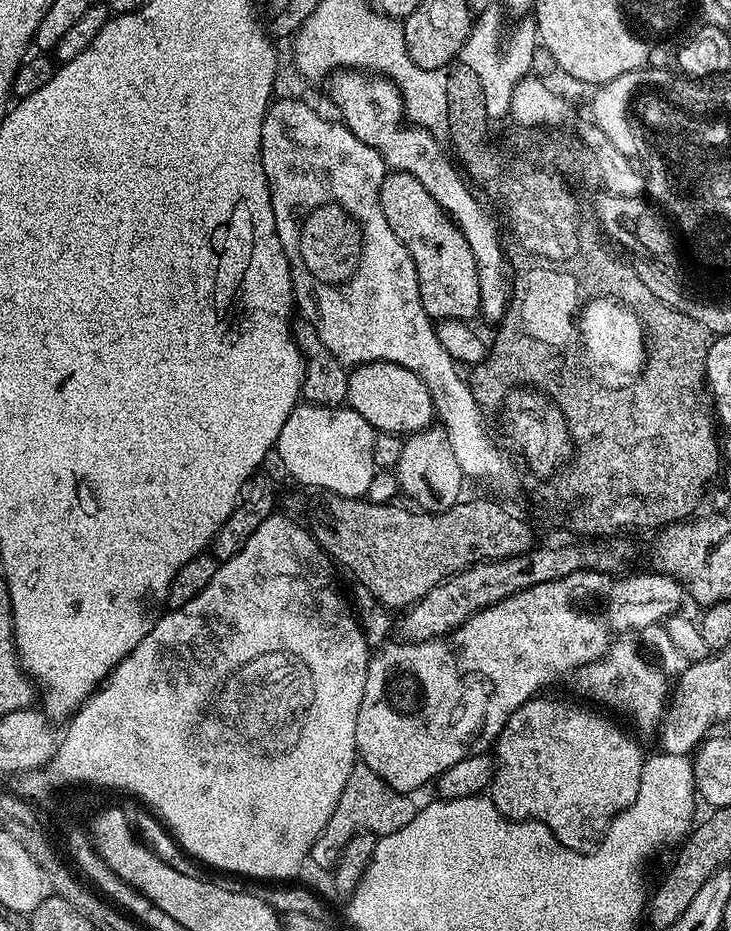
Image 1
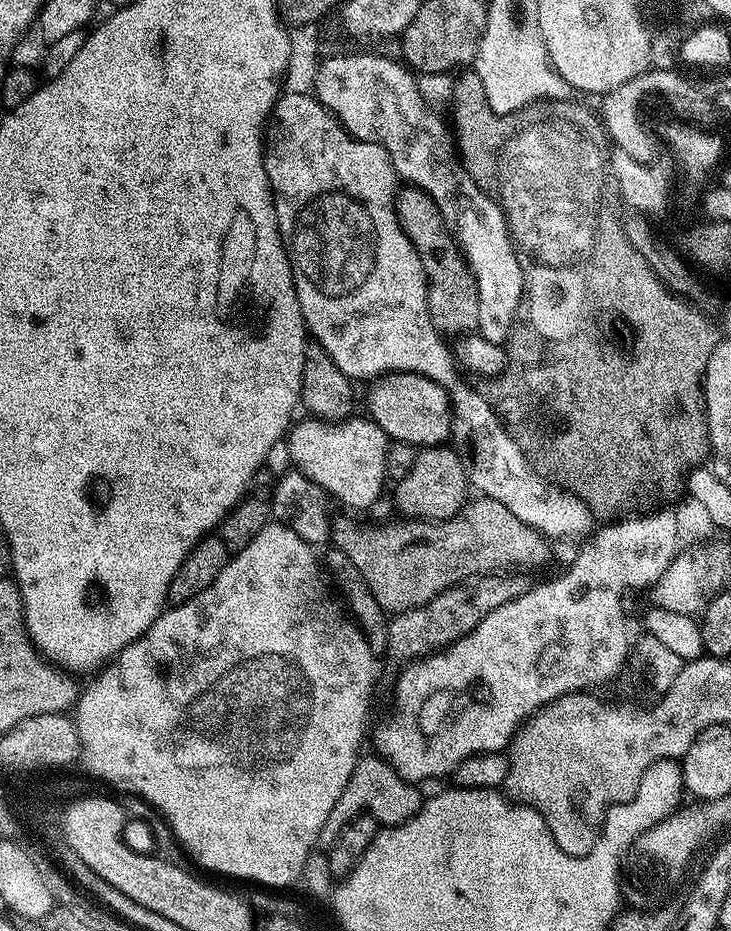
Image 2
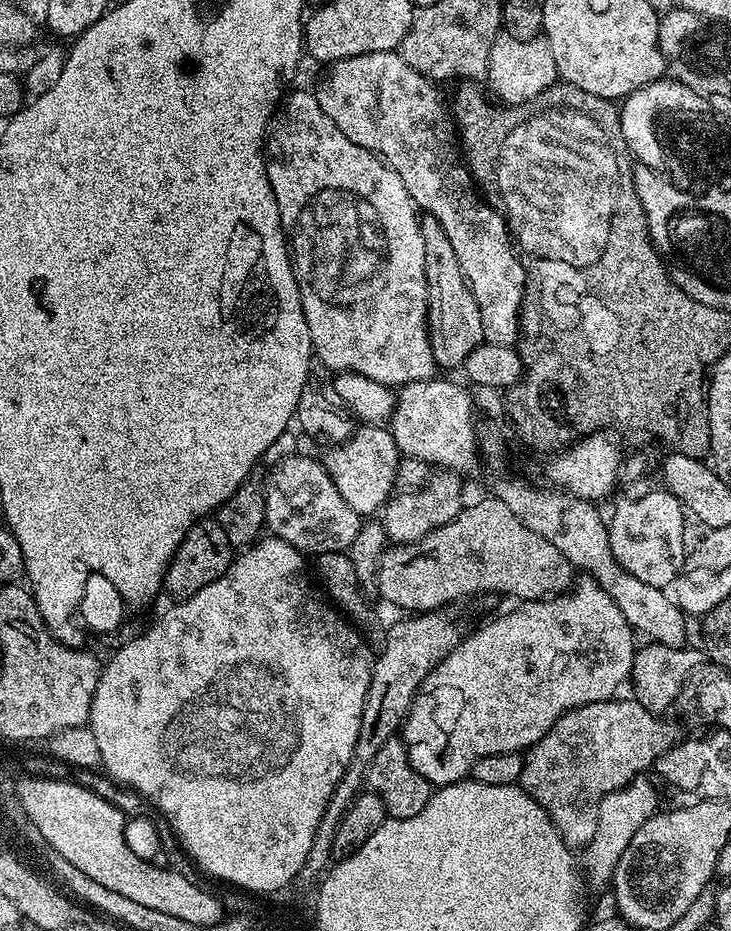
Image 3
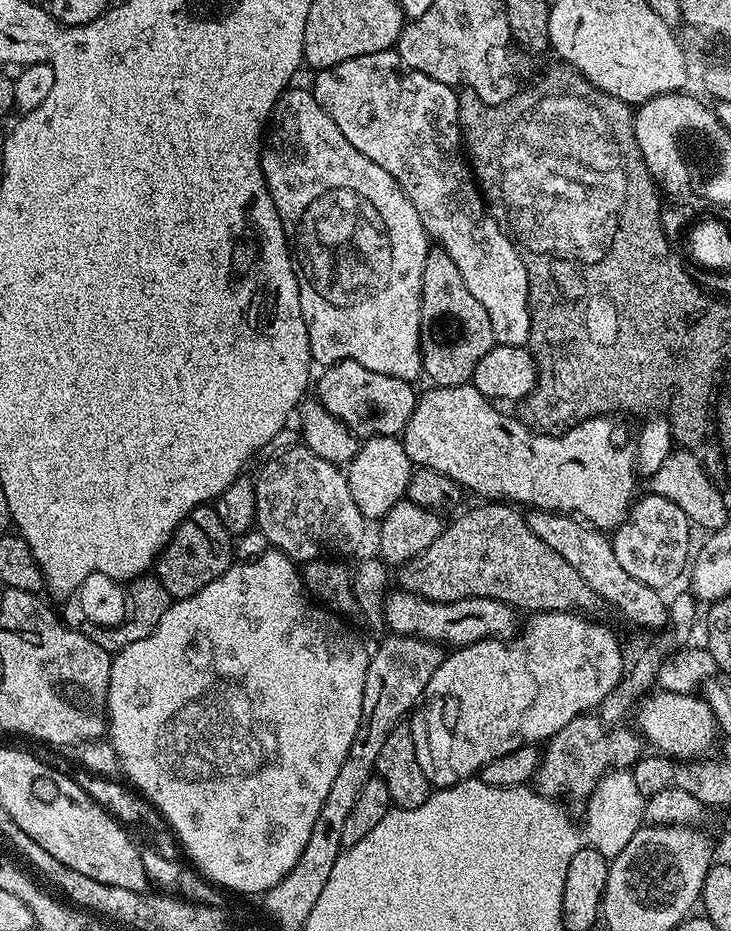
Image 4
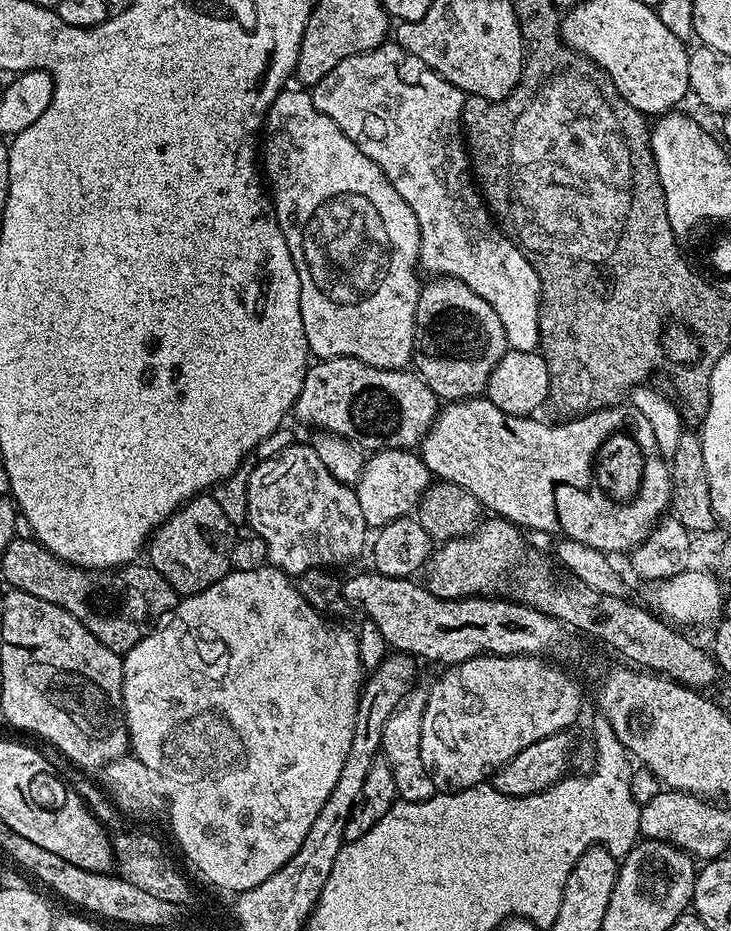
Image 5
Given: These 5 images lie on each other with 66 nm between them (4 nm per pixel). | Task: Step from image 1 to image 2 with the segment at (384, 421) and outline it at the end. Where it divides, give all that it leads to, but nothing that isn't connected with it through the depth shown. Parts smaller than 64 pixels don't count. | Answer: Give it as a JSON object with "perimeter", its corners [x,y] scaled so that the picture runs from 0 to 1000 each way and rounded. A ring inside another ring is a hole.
{"perimeter":[[[534,400],[528,404],[513,405],[502,417],[502,446],[529,466],[532,474],[590,481],[606,478],[614,472],[618,462],[618,436],[611,419],[599,415],[599,410],[565,400]]]}

